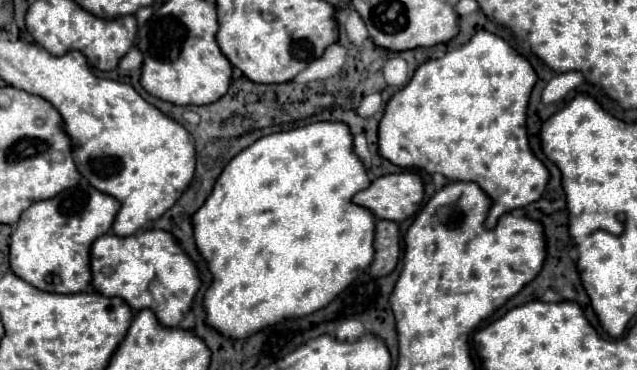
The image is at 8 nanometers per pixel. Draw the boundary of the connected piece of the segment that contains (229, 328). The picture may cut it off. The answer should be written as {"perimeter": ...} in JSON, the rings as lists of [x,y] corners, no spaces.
{"perimeter":[[[315,122],[307,124],[301,128],[293,128],[287,132],[277,132],[277,134],[267,134],[259,138],[255,144],[247,146],[243,152],[239,152],[221,172],[217,178],[213,192],[205,200],[205,204],[193,214],[191,224],[193,224],[193,238],[197,244],[199,254],[207,262],[207,268],[213,276],[211,286],[207,288],[203,296],[203,308],[205,308],[205,324],[215,328],[219,334],[231,340],[243,340],[259,330],[285,322],[285,320],[295,320],[301,316],[309,316],[321,308],[325,308],[335,296],[339,296],[373,260],[373,226],[375,226],[375,216],[361,206],[351,204],[353,194],[369,186],[367,172],[363,168],[363,162],[353,154],[353,136],[349,128],[341,122]]]}

